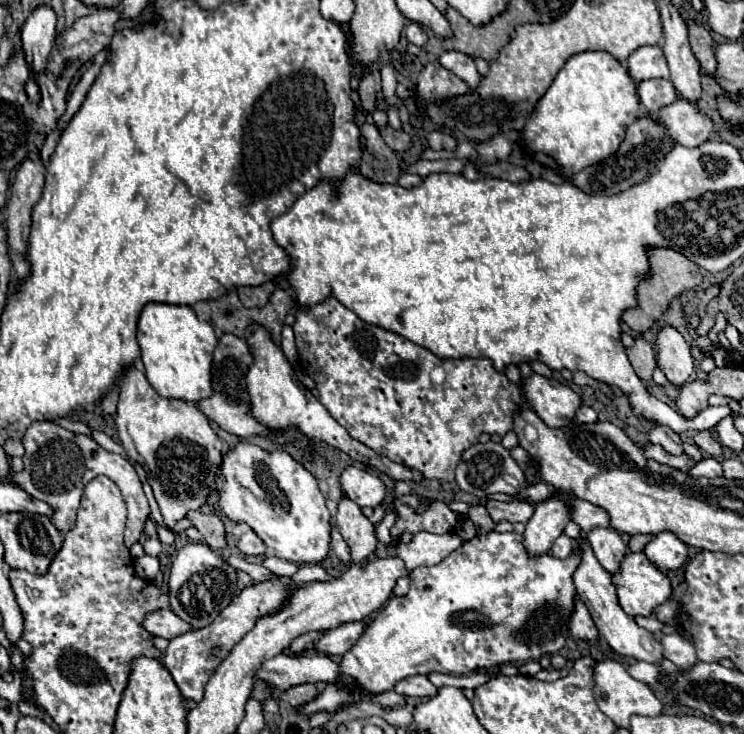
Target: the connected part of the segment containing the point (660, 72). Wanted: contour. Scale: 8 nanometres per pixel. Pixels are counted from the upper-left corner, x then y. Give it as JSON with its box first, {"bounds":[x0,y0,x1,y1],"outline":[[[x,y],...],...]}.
{"bounds":[627,45,669,83],"outline":[[[659,45],[639,47],[637,51],[633,51],[631,57],[627,59],[627,71],[635,83],[655,77],[663,77],[663,79],[669,77],[669,67]]]}

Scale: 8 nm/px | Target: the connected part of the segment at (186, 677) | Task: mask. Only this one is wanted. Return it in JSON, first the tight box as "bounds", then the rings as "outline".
{"bounds":[163,573,299,703],"outline":[[[273,573],[267,581],[257,581],[249,587],[245,587],[241,593],[237,593],[211,625],[197,629],[197,631],[187,631],[187,633],[171,639],[169,647],[165,651],[165,657],[163,657],[163,665],[173,675],[181,695],[199,703],[209,677],[215,673],[215,669],[221,665],[221,661],[229,655],[233,645],[237,645],[245,637],[245,633],[249,633],[253,629],[253,625],[259,617],[267,617],[267,615],[281,611],[295,589],[299,589],[299,585],[295,585],[291,581],[291,577]]]}

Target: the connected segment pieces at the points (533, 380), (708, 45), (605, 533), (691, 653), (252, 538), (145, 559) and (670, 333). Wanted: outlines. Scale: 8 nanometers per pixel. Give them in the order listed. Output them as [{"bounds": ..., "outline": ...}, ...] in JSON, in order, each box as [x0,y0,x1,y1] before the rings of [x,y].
[{"bounds":[523,373,581,427],"outline":[[[537,373],[523,381],[523,389],[533,411],[549,427],[563,427],[571,423],[581,407],[581,397],[569,385],[541,377]]]},{"bounds":[689,21,717,77],"outline":[[[689,21],[689,41],[691,41],[691,49],[697,57],[697,61],[701,63],[703,71],[711,77],[715,77],[717,71],[717,59],[715,59],[715,45],[713,45],[713,37],[709,33],[709,29],[701,23]]]},{"bounds":[587,529,627,573],"outline":[[[593,529],[587,533],[587,541],[597,557],[597,561],[609,571],[619,573],[619,565],[627,553],[627,545],[615,529]]]},{"bounds":[663,635,697,669],"outline":[[[665,635],[663,637],[663,655],[665,659],[673,661],[677,667],[681,669],[691,669],[693,665],[697,665],[697,655],[695,655],[695,647],[681,635]]]},{"bounds":[239,529,267,557],"outline":[[[249,529],[249,531],[243,533],[241,539],[239,539],[239,551],[245,553],[245,555],[259,557],[259,555],[265,555],[267,547],[265,547],[265,543],[257,537],[257,533],[255,533],[253,529]]]},{"bounds":[133,554,161,581],"outline":[[[145,554],[134,562],[133,567],[137,577],[151,581],[151,579],[155,579],[155,575],[157,575],[157,573],[160,573],[161,566],[157,557]]]},{"bounds":[657,327,695,387],"outline":[[[665,327],[657,335],[657,365],[675,387],[685,385],[695,371],[689,345],[673,327]]]}]

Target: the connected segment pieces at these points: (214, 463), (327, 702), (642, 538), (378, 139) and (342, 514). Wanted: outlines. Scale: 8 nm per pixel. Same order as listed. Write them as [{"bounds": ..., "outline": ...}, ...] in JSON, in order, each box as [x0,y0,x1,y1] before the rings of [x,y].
[{"bounds":[115,367,223,525],"outline":[[[129,367],[121,379],[115,425],[127,457],[143,465],[167,525],[175,525],[189,511],[197,511],[207,503],[207,497],[217,489],[223,445],[195,403],[159,397],[147,377]]]},{"bounds":[301,685,355,715],"outline":[[[327,685],[327,689],[325,689],[323,693],[319,693],[319,697],[317,697],[313,703],[307,703],[307,705],[301,709],[301,713],[313,715],[313,713],[319,711],[319,709],[325,709],[325,711],[329,711],[329,713],[335,713],[335,711],[339,709],[339,705],[349,703],[349,701],[355,701],[353,695],[345,695],[345,691],[337,691],[337,687],[329,687],[329,685]]]},{"bounds":[629,534,654,552],"outline":[[[637,534],[631,537],[629,541],[629,548],[631,552],[643,551],[646,544],[654,537],[653,534]]]},{"bounds":[361,123,401,183],"outline":[[[371,123],[361,127],[361,135],[365,137],[365,151],[361,157],[361,175],[375,183],[397,183],[401,169],[397,155],[385,145],[379,129]]]},{"bounds":[335,495,377,563],"outline":[[[343,495],[337,503],[335,525],[351,547],[351,563],[363,563],[377,547],[375,525],[363,515],[361,507]]]}]

